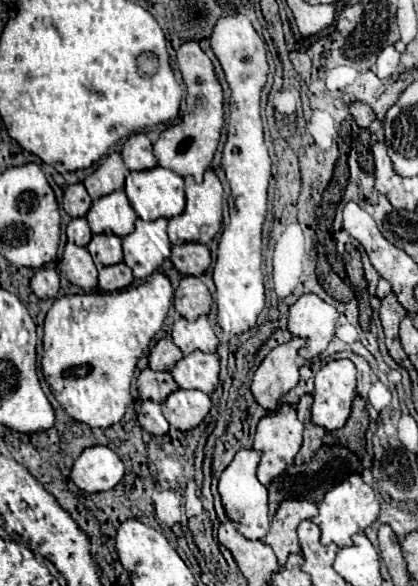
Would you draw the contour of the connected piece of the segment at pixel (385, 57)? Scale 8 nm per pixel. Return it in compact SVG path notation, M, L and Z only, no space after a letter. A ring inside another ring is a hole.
M386 46L376 60L376 76L378 78L388 78L396 70L398 60L400 60L400 52L396 52L394 46Z

